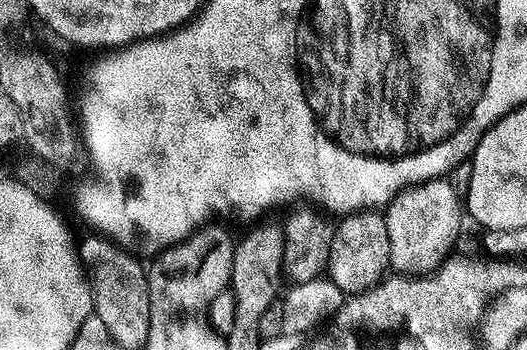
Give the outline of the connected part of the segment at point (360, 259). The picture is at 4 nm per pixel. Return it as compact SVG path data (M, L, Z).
M374 210L357 211L344 215L334 224L327 244L327 259L325 262L326 278L343 291L344 296L362 296L363 292L370 291L384 278L388 270L387 249L389 237L385 229L382 214Z

